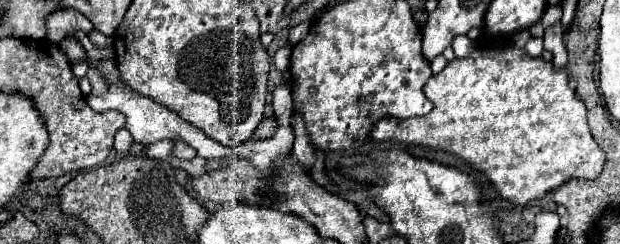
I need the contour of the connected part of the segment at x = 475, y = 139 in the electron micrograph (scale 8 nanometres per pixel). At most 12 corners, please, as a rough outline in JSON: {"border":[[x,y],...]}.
{"border":[[476,48],[374,142],[462,158],[510,204],[596,178],[566,70]]}

